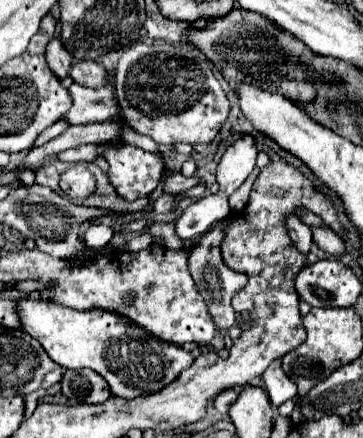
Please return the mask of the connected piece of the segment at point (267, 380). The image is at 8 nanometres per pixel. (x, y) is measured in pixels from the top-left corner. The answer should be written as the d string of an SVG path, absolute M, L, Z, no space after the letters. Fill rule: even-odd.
M274 360L266 370L264 370L264 384L270 396L270 402L274 406L280 406L282 402L290 400L296 396L296 384L284 374L280 360Z

